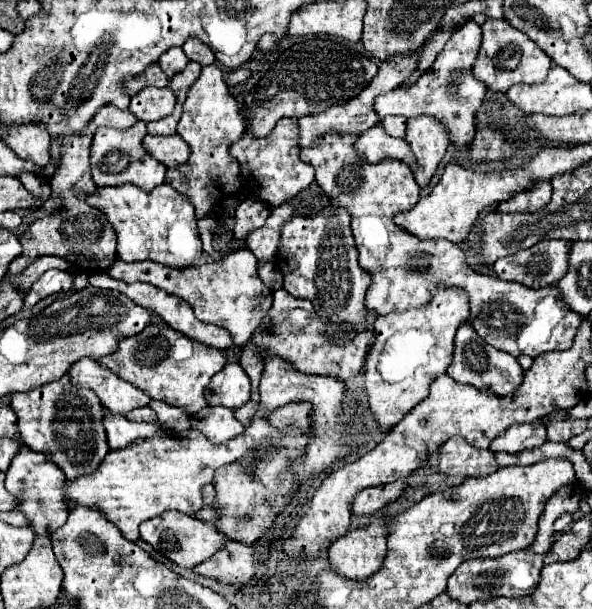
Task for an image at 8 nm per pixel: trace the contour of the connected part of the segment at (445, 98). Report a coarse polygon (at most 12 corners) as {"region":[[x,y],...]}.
{"region":[[466,21],[410,87],[376,97],[374,109],[430,115],[462,149],[476,133],[486,85],[472,65],[482,41]]}

